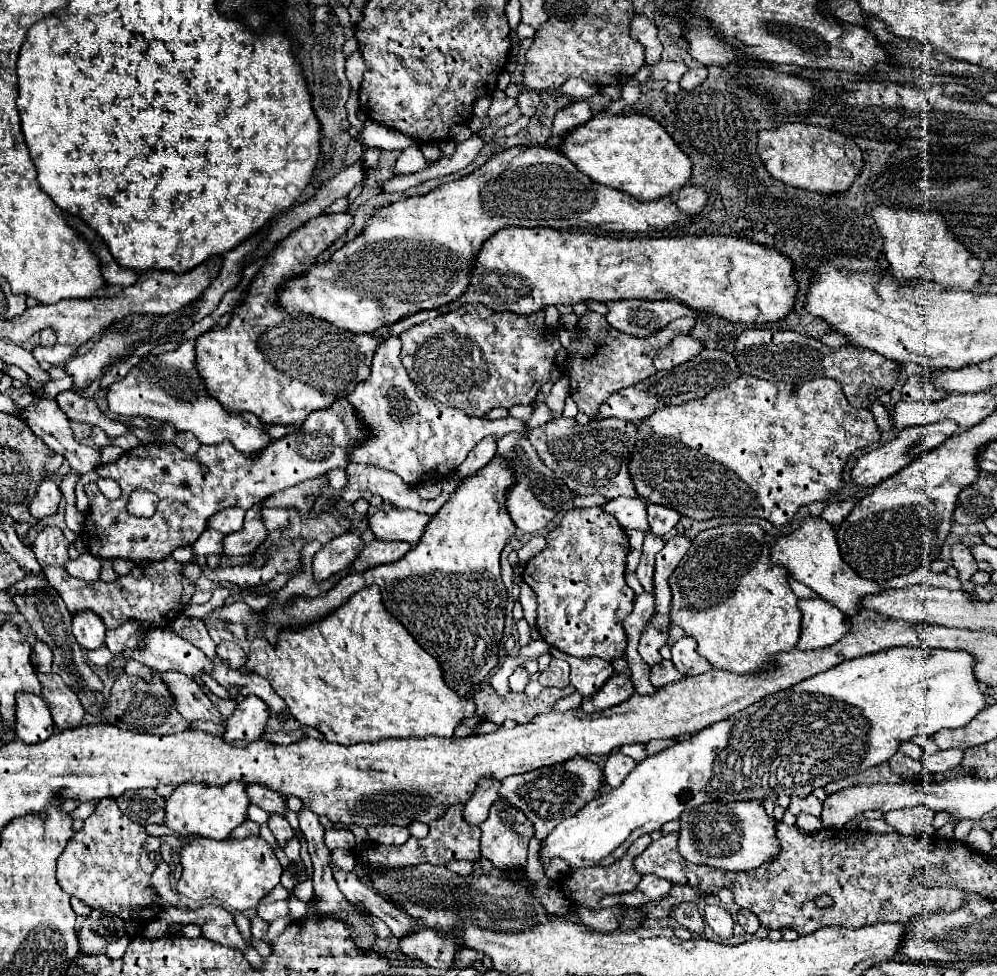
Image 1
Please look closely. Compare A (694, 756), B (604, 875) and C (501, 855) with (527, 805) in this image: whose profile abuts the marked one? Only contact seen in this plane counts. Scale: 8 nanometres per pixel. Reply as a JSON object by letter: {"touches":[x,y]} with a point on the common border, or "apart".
{"A":{"touches":[572,815]},"B":"apart","C":{"touches":[521,811]}}

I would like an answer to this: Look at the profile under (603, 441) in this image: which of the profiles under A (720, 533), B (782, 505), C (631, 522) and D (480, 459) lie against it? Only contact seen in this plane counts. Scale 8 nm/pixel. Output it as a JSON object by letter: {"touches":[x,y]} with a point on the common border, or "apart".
{"A":"apart","B":{"touches":[629,462]},"C":{"touches":[624,496]},"D":"apart"}

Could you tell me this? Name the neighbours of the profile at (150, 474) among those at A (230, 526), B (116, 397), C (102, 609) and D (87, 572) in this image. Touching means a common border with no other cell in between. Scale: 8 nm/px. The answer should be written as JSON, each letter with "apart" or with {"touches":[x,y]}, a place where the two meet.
{"A":{"touches":[225,508]},"B":{"touches":[236,449]},"C":{"touches":[153,561]},"D":{"touches":[94,555]}}

